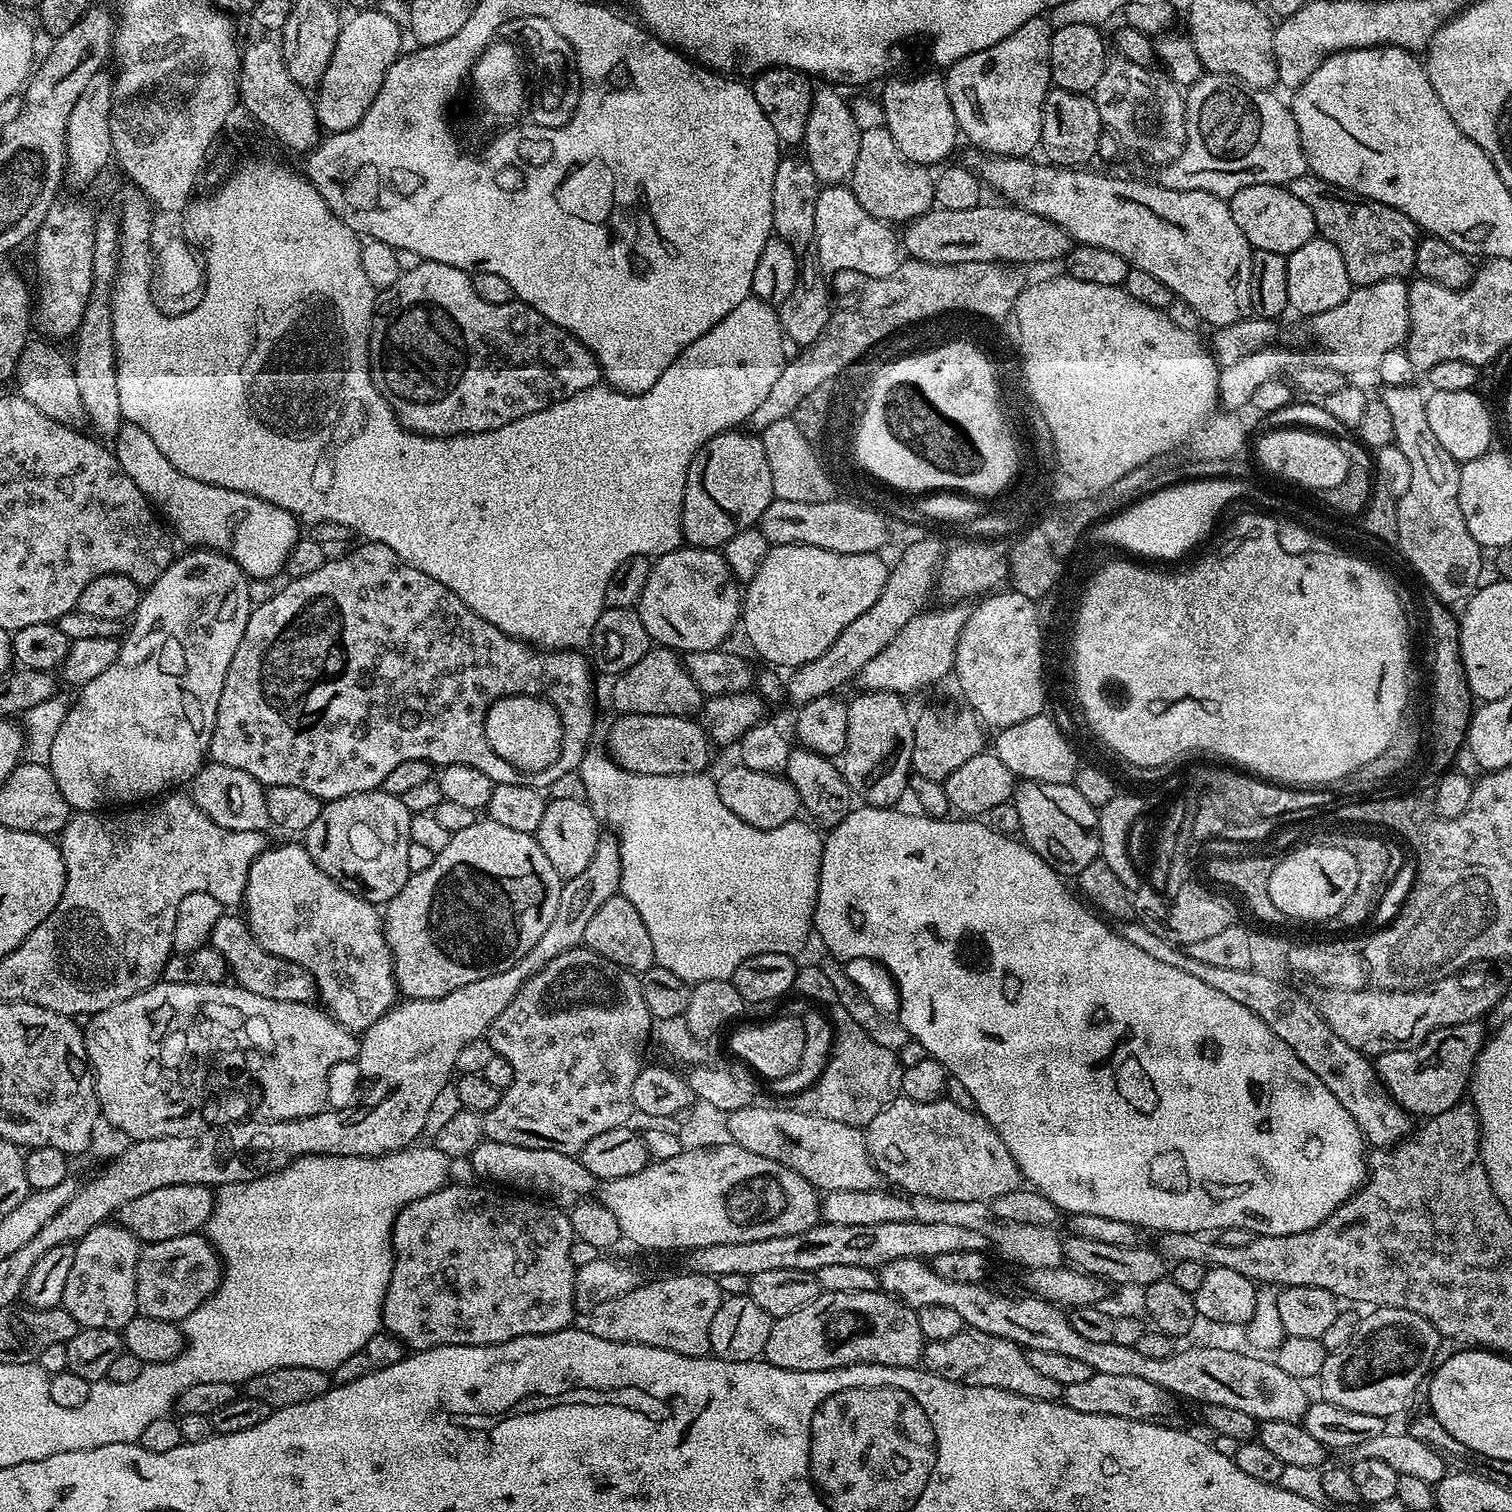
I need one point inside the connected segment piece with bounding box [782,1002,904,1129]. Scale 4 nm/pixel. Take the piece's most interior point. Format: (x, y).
(861, 1078)

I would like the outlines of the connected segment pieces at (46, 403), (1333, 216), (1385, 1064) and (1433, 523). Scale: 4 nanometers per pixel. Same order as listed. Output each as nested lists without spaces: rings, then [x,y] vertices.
[[[44,338],[39,339],[29,339],[21,352],[21,357],[18,358],[14,375],[15,391],[22,398],[26,398],[26,402],[38,406],[38,410],[42,410],[46,418],[54,418],[70,428],[83,429],[85,427],[83,424],[87,425],[89,418],[78,398],[78,378],[72,369],[72,361],[56,349],[59,347],[55,343]]]
[[[1311,174],[1294,178],[1287,187],[1294,198],[1302,198],[1310,206],[1317,233],[1338,246],[1353,285],[1404,280],[1413,275],[1422,232],[1402,210],[1394,210],[1394,206],[1359,196]]]
[[[1480,1020],[1442,1026],[1412,1048],[1390,1050],[1375,1057],[1376,1073],[1385,1090],[1413,1117],[1437,1116],[1465,1099],[1472,1070],[1486,1043],[1486,1028]]]
[[[1394,384],[1385,387],[1382,398],[1394,418],[1395,445],[1406,454],[1410,461],[1410,486],[1406,494],[1397,499],[1398,506],[1398,548],[1404,551],[1406,559],[1412,563],[1412,568],[1424,579],[1431,595],[1449,606],[1459,605],[1478,588],[1478,570],[1485,557],[1478,542],[1474,542],[1474,534],[1466,530],[1466,518],[1462,518],[1462,506],[1458,506],[1458,478],[1460,464],[1446,450],[1442,450],[1442,442],[1434,438],[1434,430],[1430,430],[1430,422],[1426,422],[1426,396],[1420,393],[1416,386]]]

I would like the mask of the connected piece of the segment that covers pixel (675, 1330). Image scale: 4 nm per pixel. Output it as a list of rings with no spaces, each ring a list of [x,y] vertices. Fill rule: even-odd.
[[[684,1270],[681,1276],[664,1276],[661,1280],[641,1282],[630,1294],[610,1298],[587,1313],[587,1331],[610,1342],[658,1346],[683,1356],[707,1356],[711,1353],[710,1322],[722,1303],[717,1277]]]

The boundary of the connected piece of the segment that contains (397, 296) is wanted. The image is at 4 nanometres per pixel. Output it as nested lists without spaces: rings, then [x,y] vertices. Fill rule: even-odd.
[[[433,260],[423,261],[422,264],[410,270],[401,272],[398,282],[392,288],[383,289],[376,305],[376,315],[372,317],[370,342],[368,343],[368,368],[374,378],[374,386],[386,398],[386,402],[394,410],[394,414],[405,428],[423,436],[465,436],[471,432],[498,430],[518,418],[526,418],[526,414],[534,414],[538,410],[546,410],[554,406],[554,402],[562,402],[582,390],[590,390],[595,384],[601,383],[602,373],[596,355],[572,333],[554,326],[538,310],[529,304],[513,302],[502,306],[490,306],[490,302],[482,302],[478,294],[474,294],[472,277],[465,269],[446,266]]]

